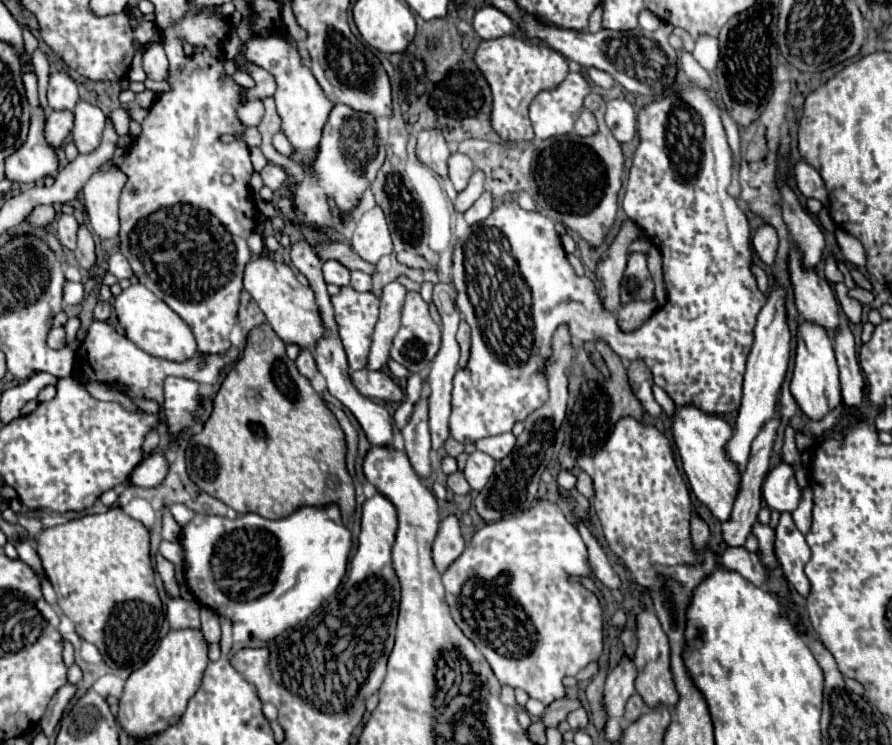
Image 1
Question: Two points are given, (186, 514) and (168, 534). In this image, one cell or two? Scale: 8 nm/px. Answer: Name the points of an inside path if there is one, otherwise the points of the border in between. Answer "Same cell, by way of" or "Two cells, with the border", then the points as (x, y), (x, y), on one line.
Two cells, with the border (169, 508), (170, 513), (172, 513), (174, 519), (176, 520), (176, 523), (178, 523), (178, 525), (180, 525), (181, 528), (183, 528)

